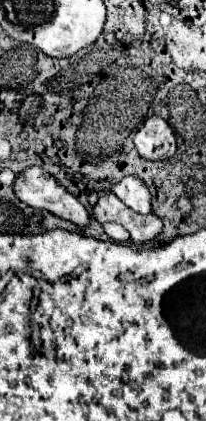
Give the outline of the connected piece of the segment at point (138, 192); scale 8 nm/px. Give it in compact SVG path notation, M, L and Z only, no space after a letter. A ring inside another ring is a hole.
M126 176L118 184L114 184L110 188L110 192L116 194L134 212L138 212L138 214L148 214L150 212L150 192L140 178Z

